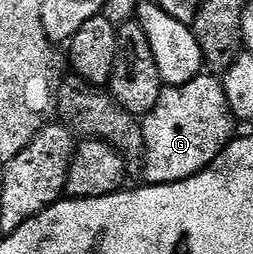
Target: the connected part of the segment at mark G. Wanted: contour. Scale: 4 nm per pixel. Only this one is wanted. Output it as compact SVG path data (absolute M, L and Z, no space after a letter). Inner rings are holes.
M201 73L190 82L177 87L164 88L153 111L142 120L145 167L144 182L150 185L168 185L181 182L201 172L207 165L214 164L224 149L234 140L233 131L237 126L225 97L222 82L212 74Z

